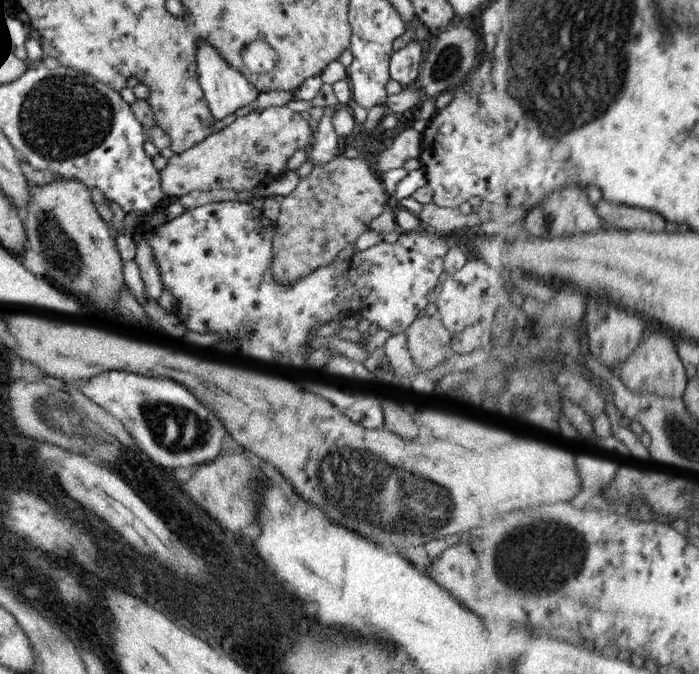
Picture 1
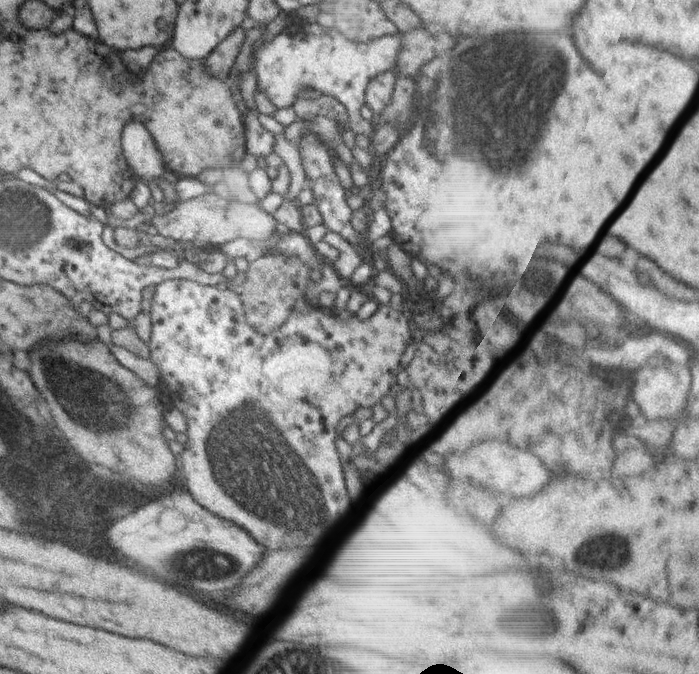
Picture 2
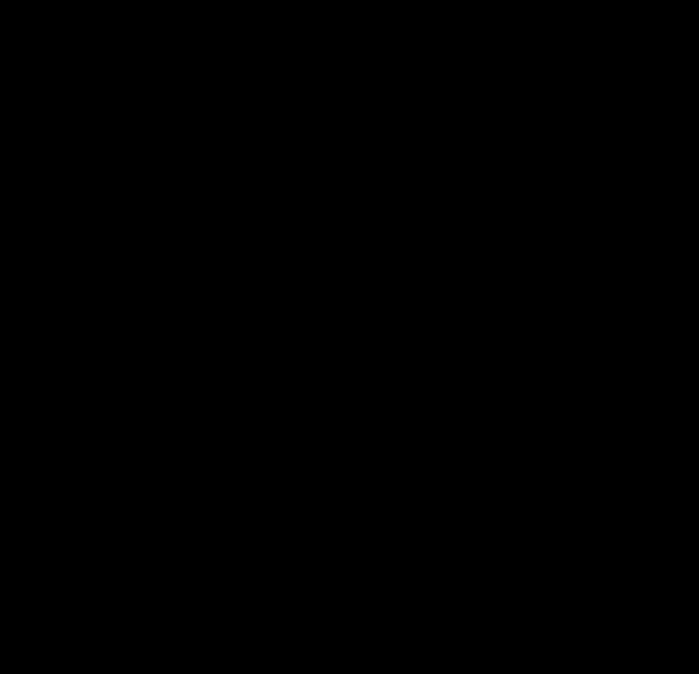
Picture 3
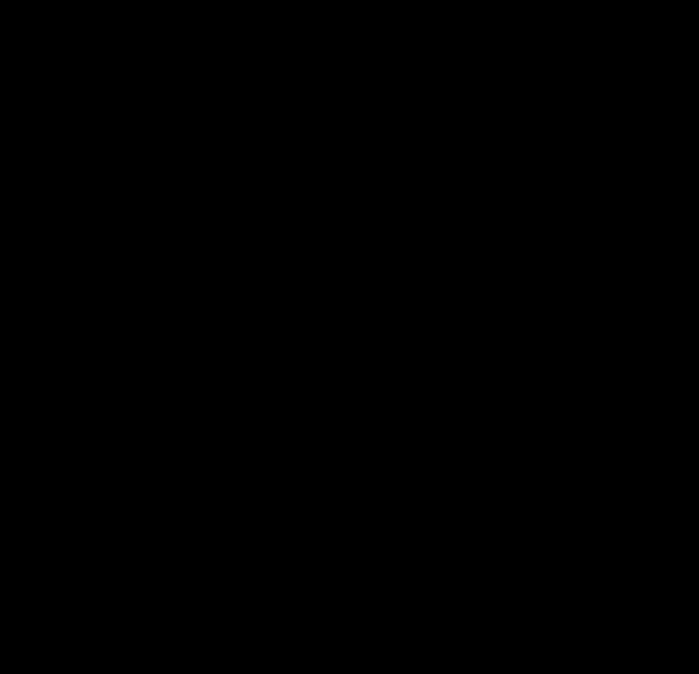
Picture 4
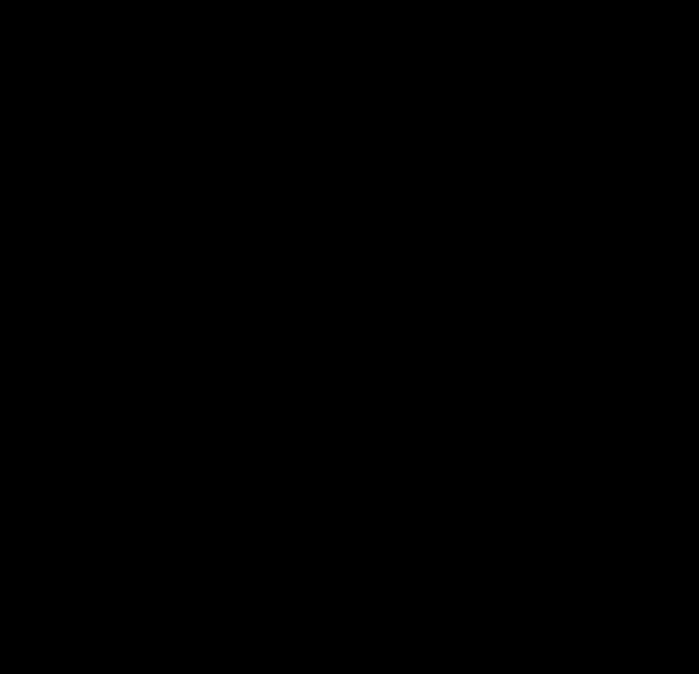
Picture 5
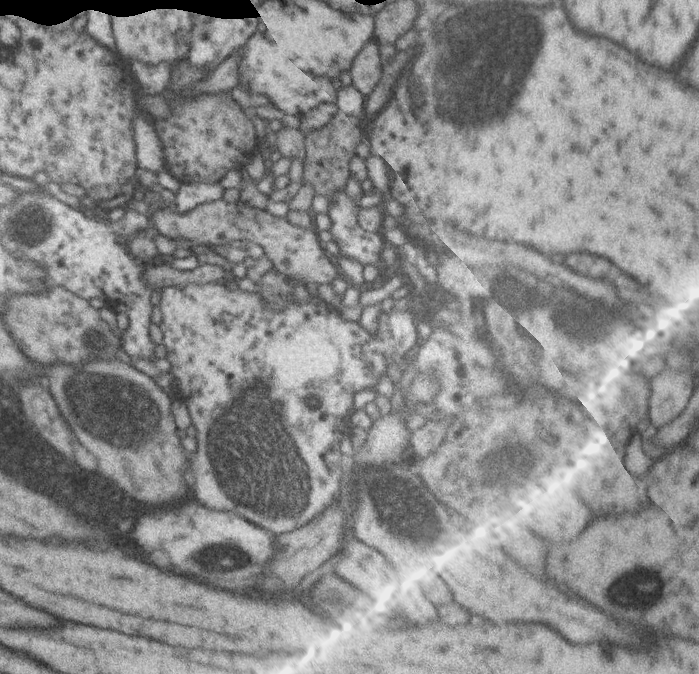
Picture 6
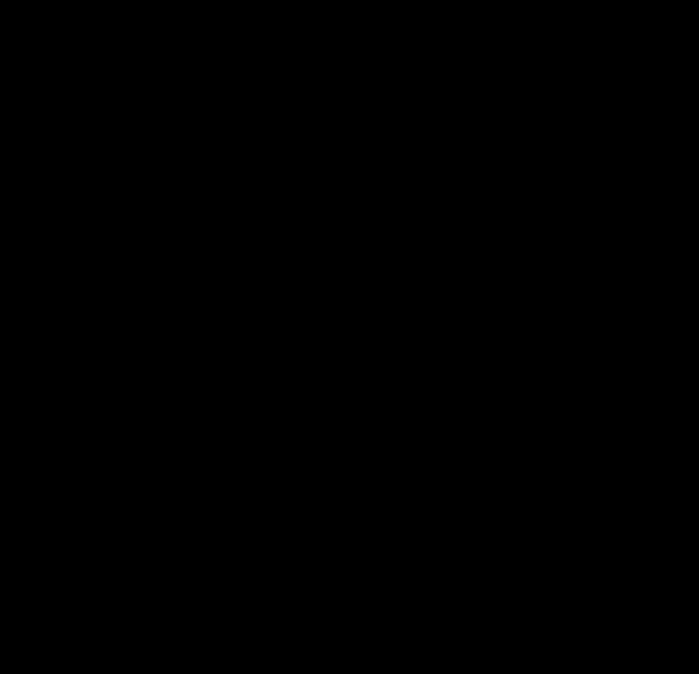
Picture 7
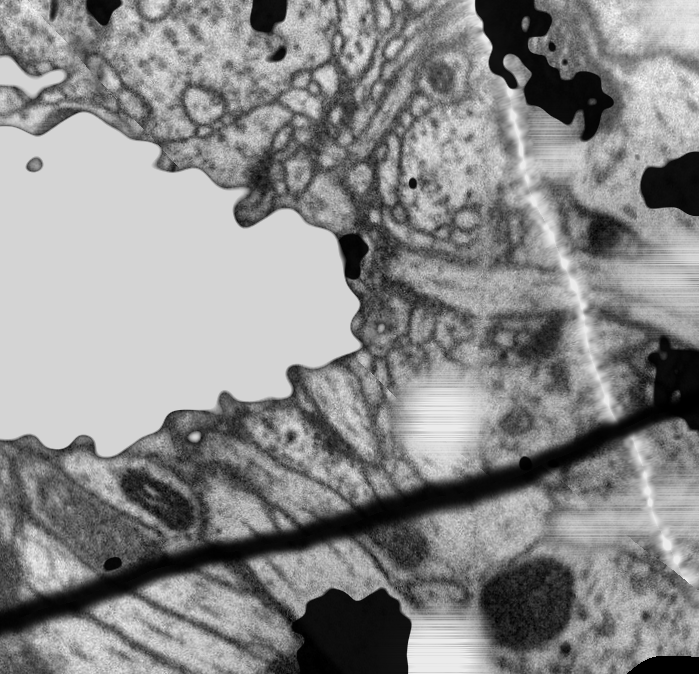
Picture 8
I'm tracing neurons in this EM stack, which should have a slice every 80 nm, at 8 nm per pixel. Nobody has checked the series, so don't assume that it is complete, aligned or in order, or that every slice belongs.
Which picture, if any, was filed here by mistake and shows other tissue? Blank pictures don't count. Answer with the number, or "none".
none

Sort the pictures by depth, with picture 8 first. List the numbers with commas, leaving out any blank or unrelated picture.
8, 1, 2, 6

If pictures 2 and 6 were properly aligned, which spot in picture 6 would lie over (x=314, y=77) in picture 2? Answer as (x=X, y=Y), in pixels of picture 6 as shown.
(x=302, y=51)

